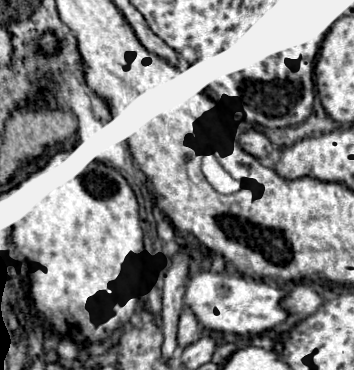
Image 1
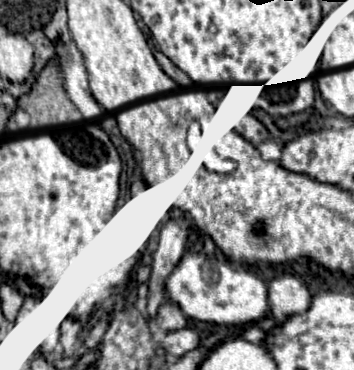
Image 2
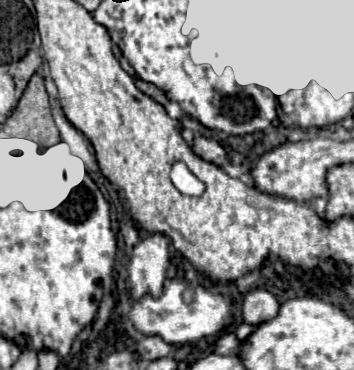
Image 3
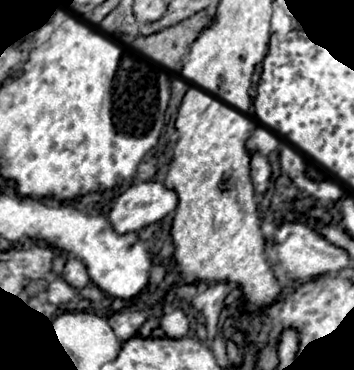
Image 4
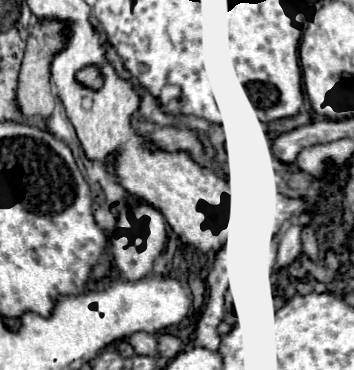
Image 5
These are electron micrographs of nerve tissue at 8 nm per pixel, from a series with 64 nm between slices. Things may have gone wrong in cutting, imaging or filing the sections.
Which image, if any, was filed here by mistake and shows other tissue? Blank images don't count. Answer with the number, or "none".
none

